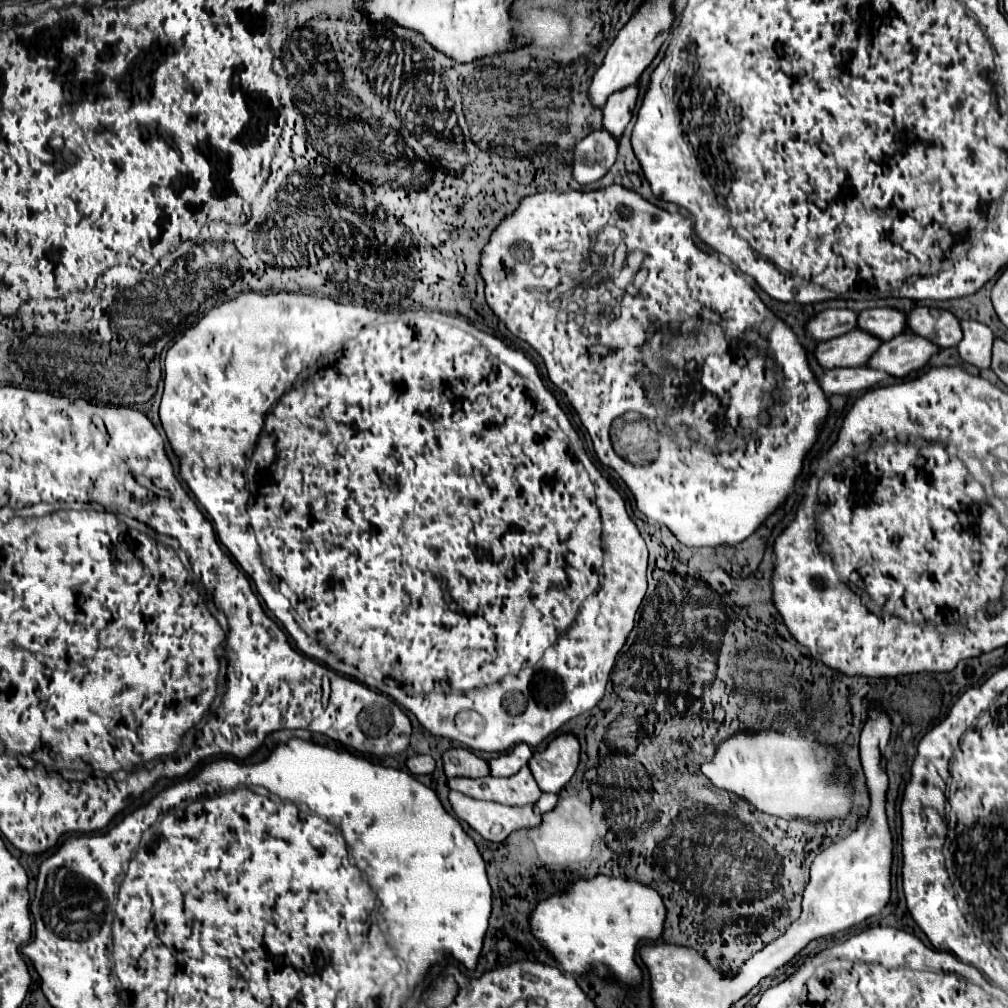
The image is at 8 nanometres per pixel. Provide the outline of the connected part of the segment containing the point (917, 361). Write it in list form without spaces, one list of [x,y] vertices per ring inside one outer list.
[[[906,331],[896,335],[892,341],[880,345],[880,349],[868,361],[868,367],[882,369],[894,377],[906,377],[912,371],[928,365],[930,357],[936,355],[940,347],[920,339],[920,335],[908,335]]]

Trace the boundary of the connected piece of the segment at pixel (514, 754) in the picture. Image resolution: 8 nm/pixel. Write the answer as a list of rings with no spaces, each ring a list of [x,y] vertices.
[[[520,743],[520,747],[514,747],[510,753],[490,759],[488,765],[490,765],[494,777],[512,777],[530,761],[530,757],[532,757],[532,749],[524,747],[524,743]]]

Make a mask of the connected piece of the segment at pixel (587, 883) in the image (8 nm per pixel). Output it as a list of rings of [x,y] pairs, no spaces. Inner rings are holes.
[[[598,873],[592,879],[576,879],[552,899],[540,901],[532,911],[532,937],[560,963],[566,973],[586,977],[596,965],[604,965],[626,987],[642,985],[642,969],[636,963],[640,941],[658,941],[664,933],[666,907],[660,893],[636,879],[616,879]]]

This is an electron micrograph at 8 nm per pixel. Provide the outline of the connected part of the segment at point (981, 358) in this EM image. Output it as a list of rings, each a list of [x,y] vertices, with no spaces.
[[[962,321],[962,333],[964,333],[964,339],[958,343],[960,357],[966,363],[976,365],[978,369],[990,369],[992,343],[996,339],[990,327],[978,321]]]

